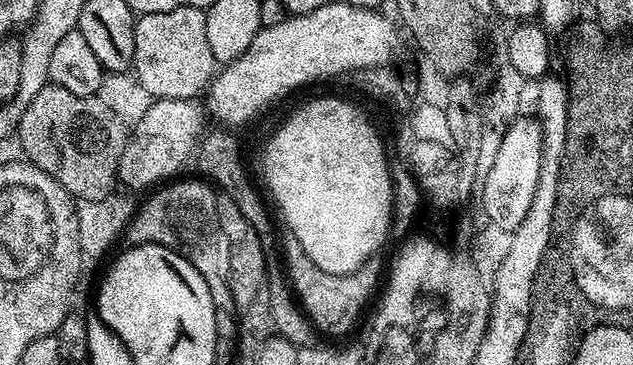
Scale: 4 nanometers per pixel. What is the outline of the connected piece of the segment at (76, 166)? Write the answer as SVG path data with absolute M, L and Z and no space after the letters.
M48 83L41 91L37 91L37 95L33 95L33 103L25 107L19 120L17 142L19 141L20 147L23 148L22 156L53 179L57 179L57 183L61 183L61 187L65 187L65 191L71 194L72 198L83 203L105 200L108 190L112 187L113 165L117 165L117 162L111 161L109 157L101 157L101 153L97 155L93 151L95 147L91 147L95 143L85 141L83 133L85 125L73 125L73 91L65 91L65 87Z

